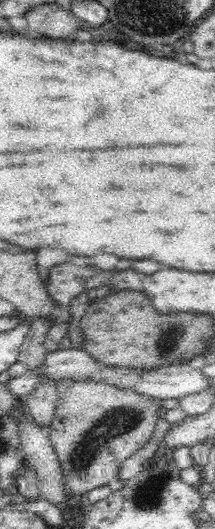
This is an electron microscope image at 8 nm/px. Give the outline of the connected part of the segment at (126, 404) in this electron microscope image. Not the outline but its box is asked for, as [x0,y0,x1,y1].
[47,380,161,494]

